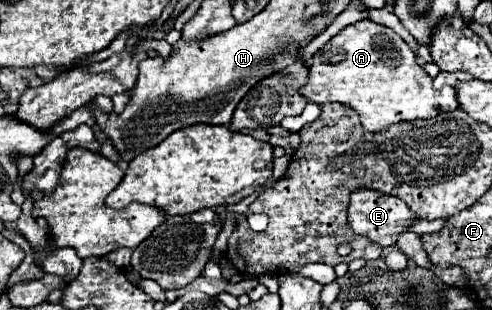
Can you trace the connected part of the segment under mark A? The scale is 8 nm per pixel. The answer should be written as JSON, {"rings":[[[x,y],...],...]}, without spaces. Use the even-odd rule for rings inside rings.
{"rings":[[[362,19],[344,27],[310,59],[310,79],[300,93],[318,105],[338,101],[356,109],[362,127],[370,133],[390,125],[430,119],[446,111],[458,109],[456,91],[448,85],[432,89],[432,77],[416,63],[414,51],[392,29]]]}

